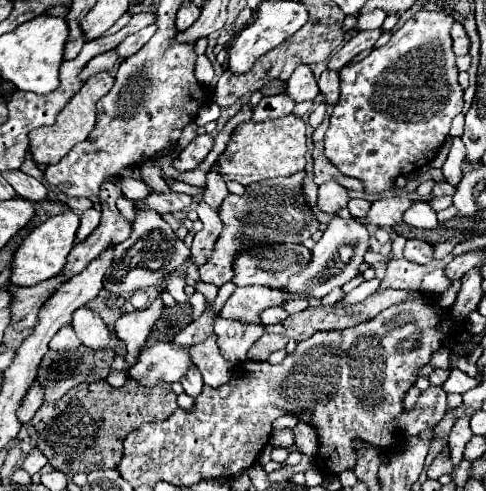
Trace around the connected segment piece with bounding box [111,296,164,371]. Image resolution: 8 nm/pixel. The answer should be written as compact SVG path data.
M158 296L148 308L137 310L135 313L123 313L115 321L115 331L117 331L119 339L123 339L127 345L127 357L125 359L115 357L111 369L125 371L135 363L135 359L139 355L139 347L145 343L153 323L159 319L163 307L161 296Z

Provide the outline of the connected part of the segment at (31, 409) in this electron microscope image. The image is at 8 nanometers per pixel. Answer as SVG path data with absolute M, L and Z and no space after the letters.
M37 379L33 381L33 385L29 387L29 393L25 393L25 397L21 399L21 409L17 411L17 417L21 423L27 423L35 411L41 407L43 397L41 397L41 385L37 385Z

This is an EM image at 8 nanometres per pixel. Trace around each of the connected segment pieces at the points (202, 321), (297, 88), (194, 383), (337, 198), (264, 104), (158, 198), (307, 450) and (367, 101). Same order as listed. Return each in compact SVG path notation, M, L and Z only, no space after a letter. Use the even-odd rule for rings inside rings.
M203 311L203 315L199 319L195 319L193 323L189 323L175 339L173 343L179 345L197 345L201 341L205 341L209 335L213 335L213 323L219 317L217 311Z
M299 65L293 75L287 81L287 89L285 93L295 101L295 103L303 103L303 101L313 101L319 95L319 87L317 81L311 73L311 69L307 65Z
M191 367L191 369L187 371L187 375L181 377L181 385L183 385L183 389L185 389L187 395L197 397L197 395L201 393L203 385L205 385L205 383L203 383L203 375L201 375L201 371L199 371L197 367Z
M329 181L329 183L323 183L319 187L319 207L327 213L337 213L341 207L347 207L349 203L349 191L339 185L337 181Z
M273 95L273 97L263 97L259 101L259 105L253 109L253 121L261 123L261 121L273 121L273 119L281 119L287 117L293 111L295 103L289 101L287 95Z
M153 193L151 197L147 197L147 205L149 209L157 209L161 215L165 213L177 213L177 211L187 211L193 203L193 197L187 193Z
M299 421L293 427L295 439L297 439L297 447L301 453L305 455L317 455L317 433L313 433L313 425L305 425L305 421Z
M417 11L407 23L397 29L391 41L377 47L365 59L345 65L341 75L341 99L331 115L331 125L325 133L325 155L343 173L363 181L371 195L383 193L399 175L409 175L421 169L433 153L445 143L451 121L463 109L463 89L457 81L455 53L451 51L451 25L455 17L445 11Z

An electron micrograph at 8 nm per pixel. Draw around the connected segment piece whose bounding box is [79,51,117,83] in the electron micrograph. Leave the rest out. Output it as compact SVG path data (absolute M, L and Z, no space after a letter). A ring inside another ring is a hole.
M113 51L93 57L93 59L83 67L83 71L81 71L81 75L79 75L79 77L81 77L81 83L85 83L89 75L95 75L95 73L99 73L99 71L111 71L113 65L115 65L115 61L117 61L117 55L115 55Z

